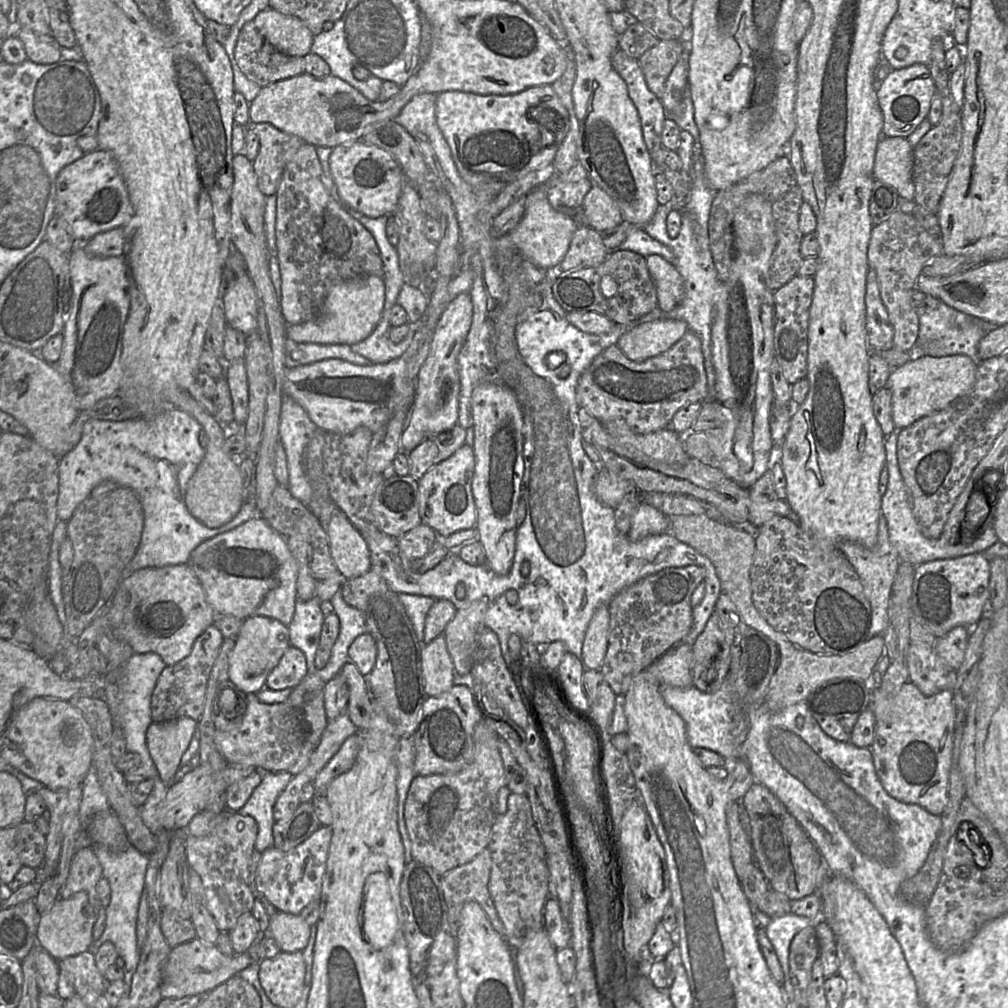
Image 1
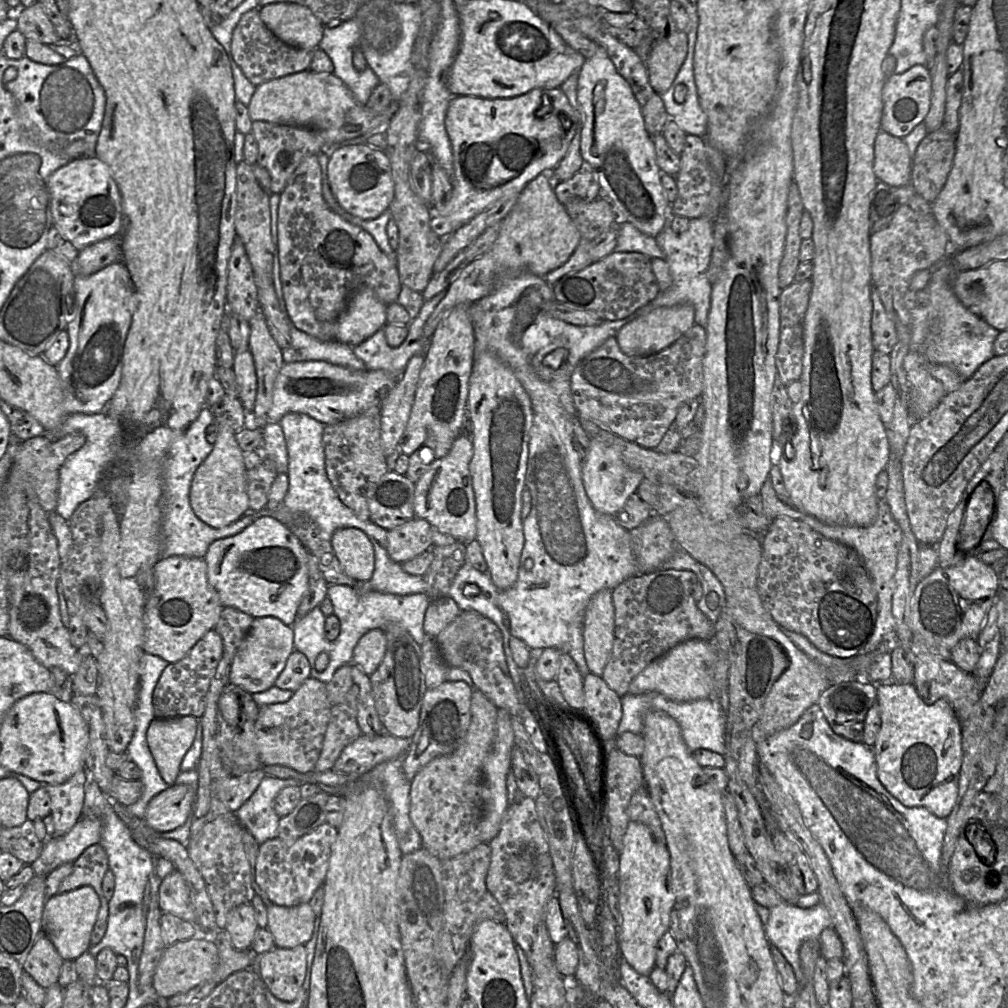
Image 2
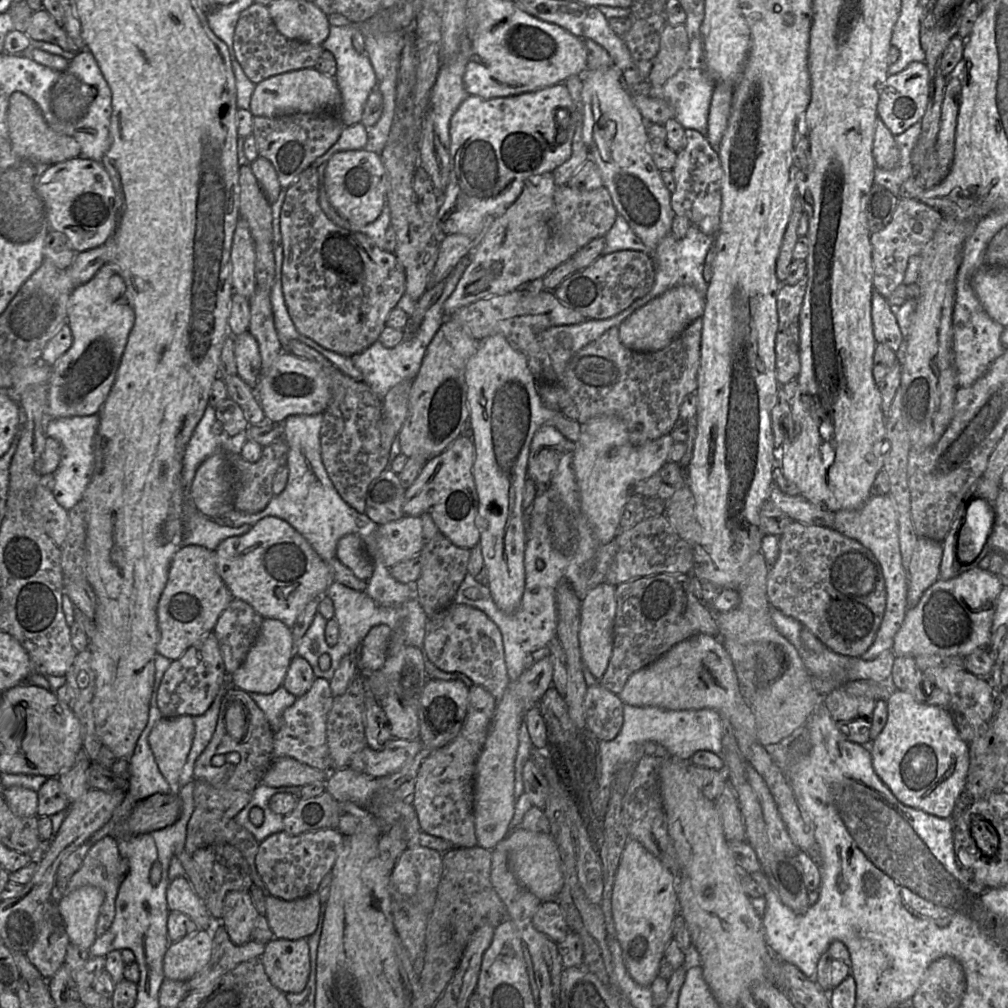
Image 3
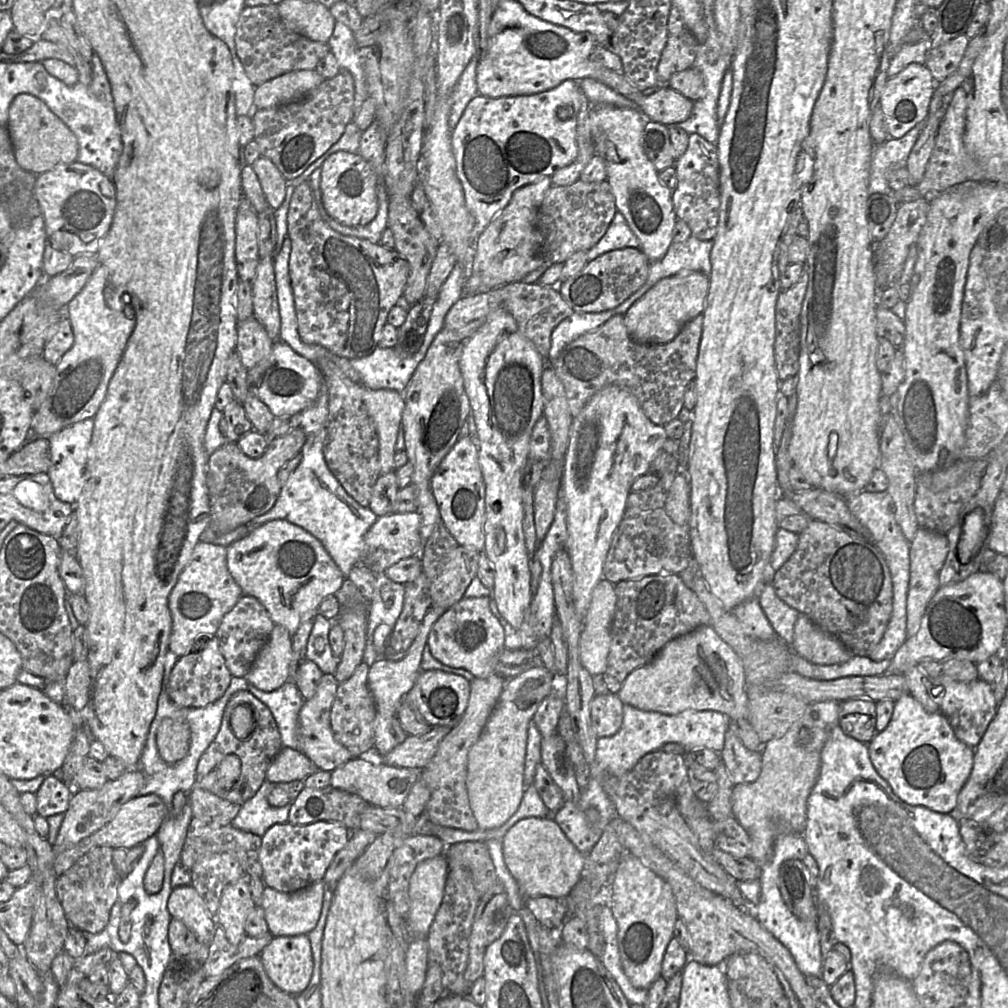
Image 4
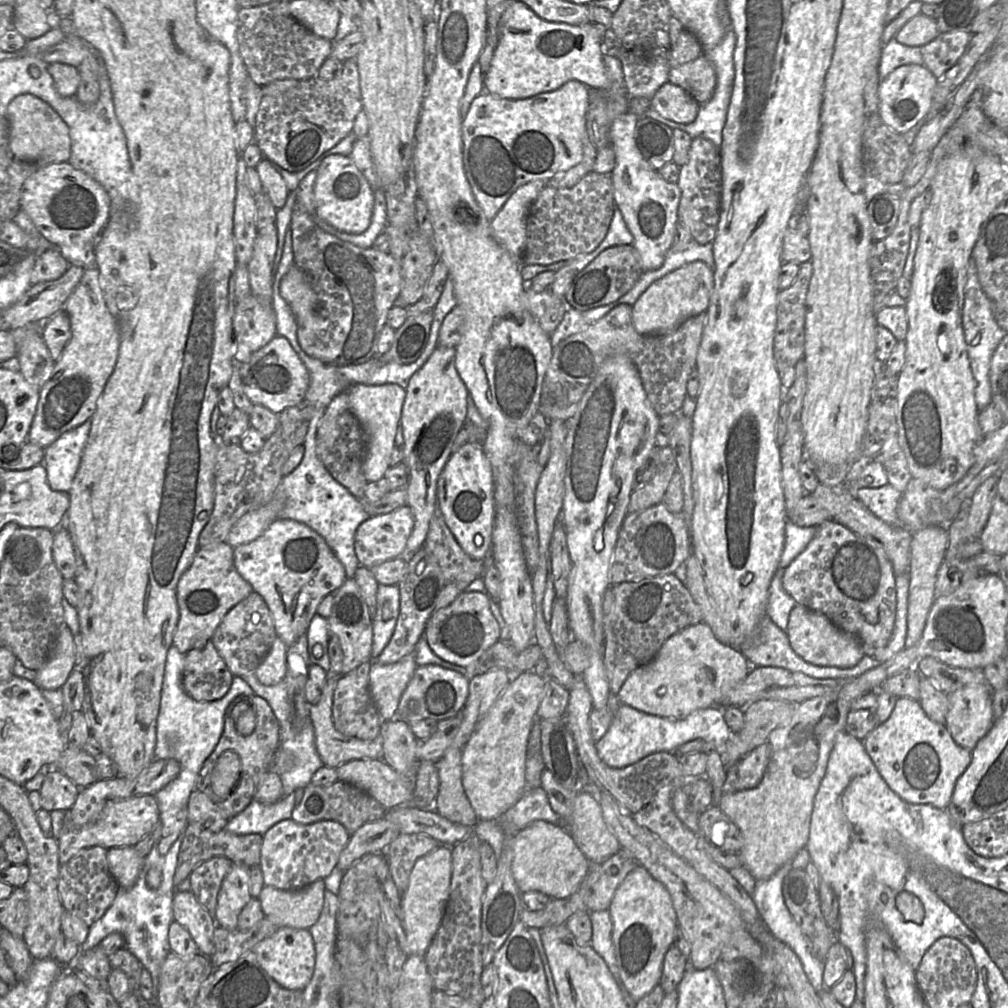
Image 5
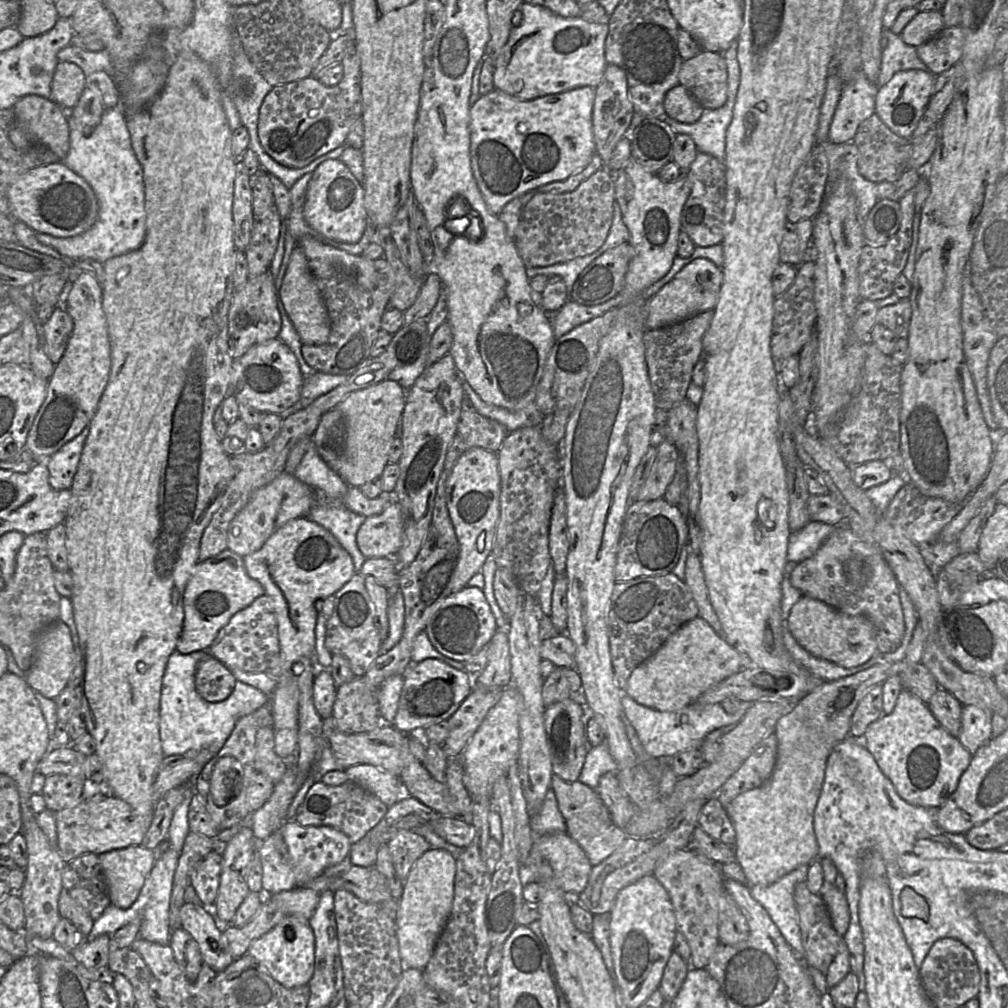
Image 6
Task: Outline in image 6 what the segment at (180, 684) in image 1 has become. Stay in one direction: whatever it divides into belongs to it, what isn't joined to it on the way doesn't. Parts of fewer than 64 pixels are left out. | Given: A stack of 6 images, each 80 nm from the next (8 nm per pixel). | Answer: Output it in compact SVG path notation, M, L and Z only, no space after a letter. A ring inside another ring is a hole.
M212 654L197 665L196 689L209 702L225 700L233 691L235 682L236 679L230 669Z

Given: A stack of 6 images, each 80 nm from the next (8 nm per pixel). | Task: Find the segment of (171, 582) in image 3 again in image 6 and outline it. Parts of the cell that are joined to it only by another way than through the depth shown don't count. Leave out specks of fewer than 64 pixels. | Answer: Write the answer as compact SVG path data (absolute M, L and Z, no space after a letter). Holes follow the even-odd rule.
M227 548L206 560L198 561L183 595L184 622L176 643L180 653L209 651L219 631L231 617L265 594L262 584L248 574L243 557Z

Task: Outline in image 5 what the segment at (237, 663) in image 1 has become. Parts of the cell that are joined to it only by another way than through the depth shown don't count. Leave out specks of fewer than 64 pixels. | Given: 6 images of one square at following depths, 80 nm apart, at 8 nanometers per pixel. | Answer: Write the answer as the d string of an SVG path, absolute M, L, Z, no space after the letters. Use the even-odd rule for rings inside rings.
M277 637L270 650L254 671L258 680L264 685L276 685L281 682L287 671L288 646Z

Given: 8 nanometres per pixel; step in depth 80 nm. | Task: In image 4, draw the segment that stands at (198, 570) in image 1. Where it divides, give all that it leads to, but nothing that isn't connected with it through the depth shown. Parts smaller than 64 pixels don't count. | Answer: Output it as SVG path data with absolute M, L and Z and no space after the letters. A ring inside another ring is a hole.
M285 519L271 520L259 526L255 526L247 536L239 540L236 540L232 542L230 545L228 545L227 567L235 581L243 590L243 593L256 597L265 606L273 622L275 624L284 626L291 635L293 635L297 631L300 624L306 618L312 618L315 613L318 613L318 606L321 603L321 601L326 596L335 594L340 589L344 580L346 579L319 539L317 539L315 536L313 536L311 533L309 533L302 527L293 524Z

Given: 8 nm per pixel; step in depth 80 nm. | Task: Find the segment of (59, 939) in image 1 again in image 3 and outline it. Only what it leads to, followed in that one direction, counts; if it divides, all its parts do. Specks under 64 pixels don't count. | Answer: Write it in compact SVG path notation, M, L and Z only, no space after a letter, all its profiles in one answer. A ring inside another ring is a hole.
M83 886L56 901L71 944L83 950L92 946L102 903L103 893L93 886Z

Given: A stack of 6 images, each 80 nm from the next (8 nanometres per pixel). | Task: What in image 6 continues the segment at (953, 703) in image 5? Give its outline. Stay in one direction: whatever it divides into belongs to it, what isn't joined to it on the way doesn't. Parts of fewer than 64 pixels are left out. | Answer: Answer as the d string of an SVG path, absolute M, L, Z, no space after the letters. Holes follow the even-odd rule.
M963 705L958 741L972 754L993 738L992 714L988 709Z

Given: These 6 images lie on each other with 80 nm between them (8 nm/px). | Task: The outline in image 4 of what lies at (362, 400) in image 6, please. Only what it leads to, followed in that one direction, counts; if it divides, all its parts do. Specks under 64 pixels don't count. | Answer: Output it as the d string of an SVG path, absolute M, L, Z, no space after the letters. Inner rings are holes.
M366 388L363 396L379 440L380 473L394 471L395 446L405 406L404 394L390 389Z

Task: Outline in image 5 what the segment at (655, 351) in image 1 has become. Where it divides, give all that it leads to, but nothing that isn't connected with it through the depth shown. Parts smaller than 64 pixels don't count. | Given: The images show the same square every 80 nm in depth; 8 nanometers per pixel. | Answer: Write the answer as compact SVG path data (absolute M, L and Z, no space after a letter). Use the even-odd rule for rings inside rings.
M702 261L691 262L652 283L632 306L632 322L638 333L667 335L685 320L707 310L714 288L714 271Z

